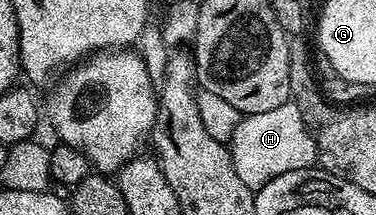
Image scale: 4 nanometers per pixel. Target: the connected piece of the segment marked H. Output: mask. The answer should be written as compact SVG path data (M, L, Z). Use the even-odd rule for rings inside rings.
M287 101L274 110L267 110L262 114L243 116L234 131L233 138L229 141L231 157L234 160L234 169L244 182L253 190L258 190L267 185L275 177L279 177L289 170L299 170L312 167L318 159L318 143L314 133L307 127L301 118L301 112L292 101Z

